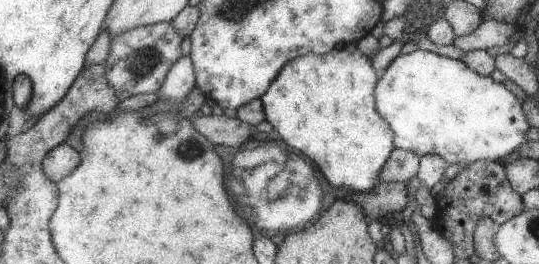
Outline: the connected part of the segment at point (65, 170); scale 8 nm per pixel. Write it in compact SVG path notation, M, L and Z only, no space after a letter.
M65 142L45 159L44 169L53 182L60 183L81 166L83 158L84 153Z

